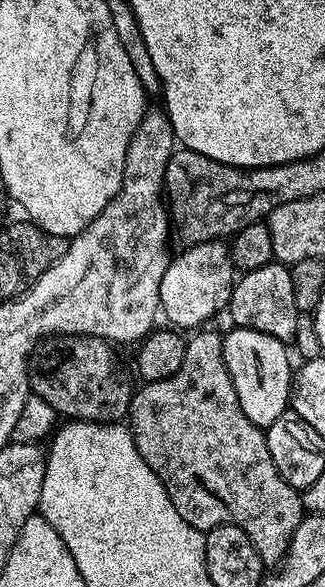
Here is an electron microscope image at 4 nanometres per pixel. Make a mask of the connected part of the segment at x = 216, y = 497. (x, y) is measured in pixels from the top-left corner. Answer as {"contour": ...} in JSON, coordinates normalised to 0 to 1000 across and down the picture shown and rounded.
{"contour":[[[628,560],[582,571],[566,613],[517,647],[428,656],[428,664],[400,678],[394,731],[431,777],[443,777],[455,797],[480,804],[529,859],[542,859],[542,872],[554,872],[578,893],[631,906],[705,884],[754,906],[763,920],[775,920],[809,966],[843,968],[877,952],[898,913],[935,881],[929,842],[849,804],[809,727],[775,722],[738,695],[738,675],[726,675],[726,661],[683,613],[686,571]]]}

